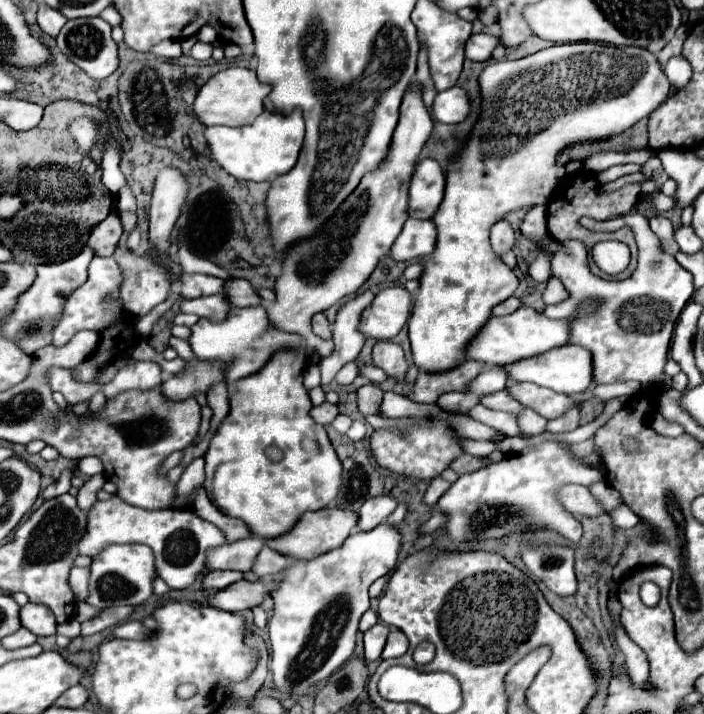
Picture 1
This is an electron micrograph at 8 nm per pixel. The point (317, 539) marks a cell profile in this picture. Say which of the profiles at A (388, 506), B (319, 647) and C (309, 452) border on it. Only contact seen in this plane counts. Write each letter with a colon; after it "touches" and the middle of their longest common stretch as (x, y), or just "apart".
A: touches (356, 521)
B: touches (323, 552)
C: touches (295, 522)

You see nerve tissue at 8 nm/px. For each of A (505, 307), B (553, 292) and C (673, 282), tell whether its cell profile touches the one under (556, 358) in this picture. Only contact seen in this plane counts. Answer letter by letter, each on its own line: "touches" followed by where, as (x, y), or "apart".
A: apart
B: apart
C: touches (591, 357)

